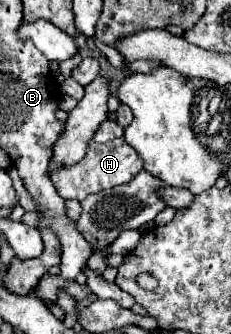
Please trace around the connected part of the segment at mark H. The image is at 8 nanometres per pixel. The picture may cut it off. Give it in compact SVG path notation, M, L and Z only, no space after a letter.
M113 139L109 143L91 141L85 157L79 163L51 169L51 181L63 199L83 201L91 193L99 193L103 189L111 189L111 187L131 181L141 169L143 169L143 161L139 159L137 151L129 147L123 139Z

